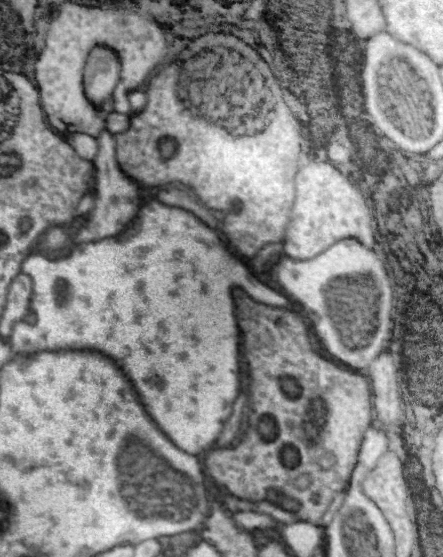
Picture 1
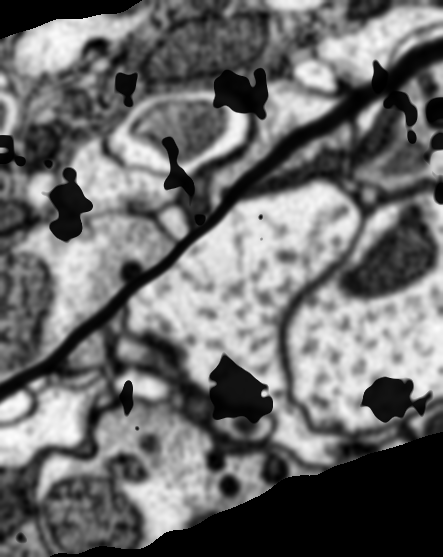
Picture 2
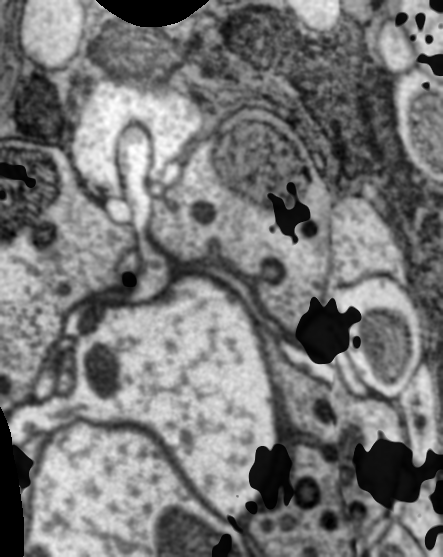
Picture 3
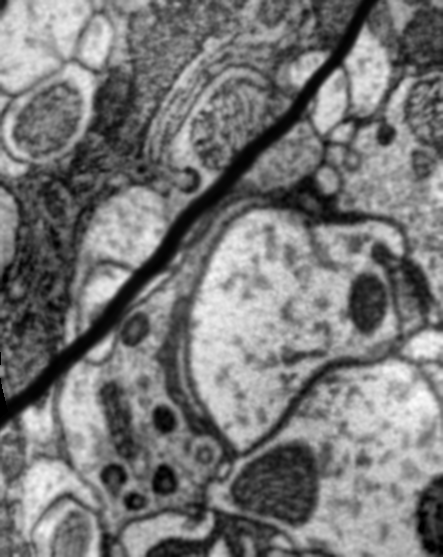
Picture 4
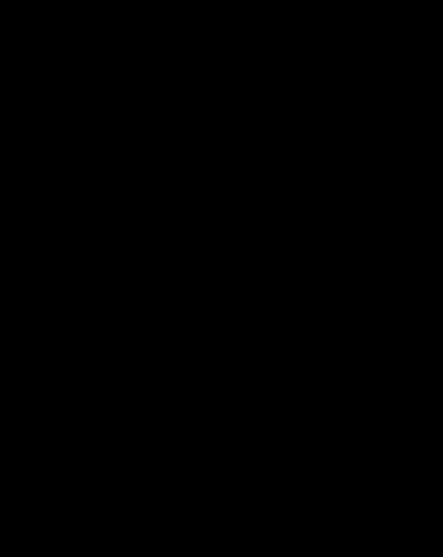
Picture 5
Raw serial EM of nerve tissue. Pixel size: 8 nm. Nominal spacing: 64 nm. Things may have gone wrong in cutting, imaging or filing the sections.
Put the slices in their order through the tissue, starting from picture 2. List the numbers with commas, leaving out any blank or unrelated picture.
2, 1, 3, 4

